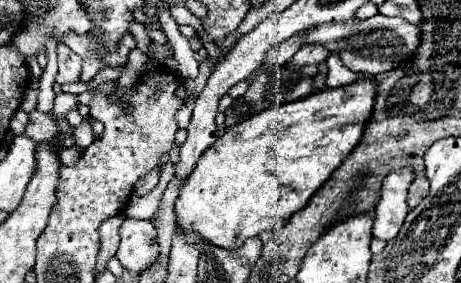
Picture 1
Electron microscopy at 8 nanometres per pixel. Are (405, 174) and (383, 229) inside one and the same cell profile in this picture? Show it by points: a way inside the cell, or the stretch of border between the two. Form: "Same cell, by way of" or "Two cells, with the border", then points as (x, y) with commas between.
Same cell, by way of (391, 203)

